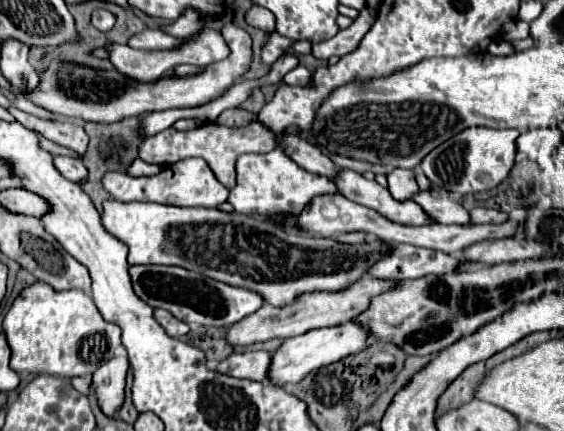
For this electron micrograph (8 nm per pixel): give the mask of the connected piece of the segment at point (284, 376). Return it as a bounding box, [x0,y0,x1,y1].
[272,322,372,386]

